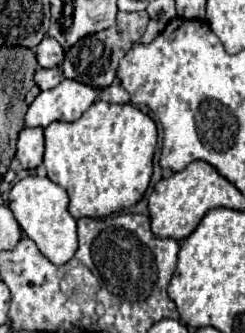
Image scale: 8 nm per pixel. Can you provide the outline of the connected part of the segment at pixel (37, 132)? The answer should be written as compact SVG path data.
M23 128L17 136L17 158L25 170L43 164L43 128Z

